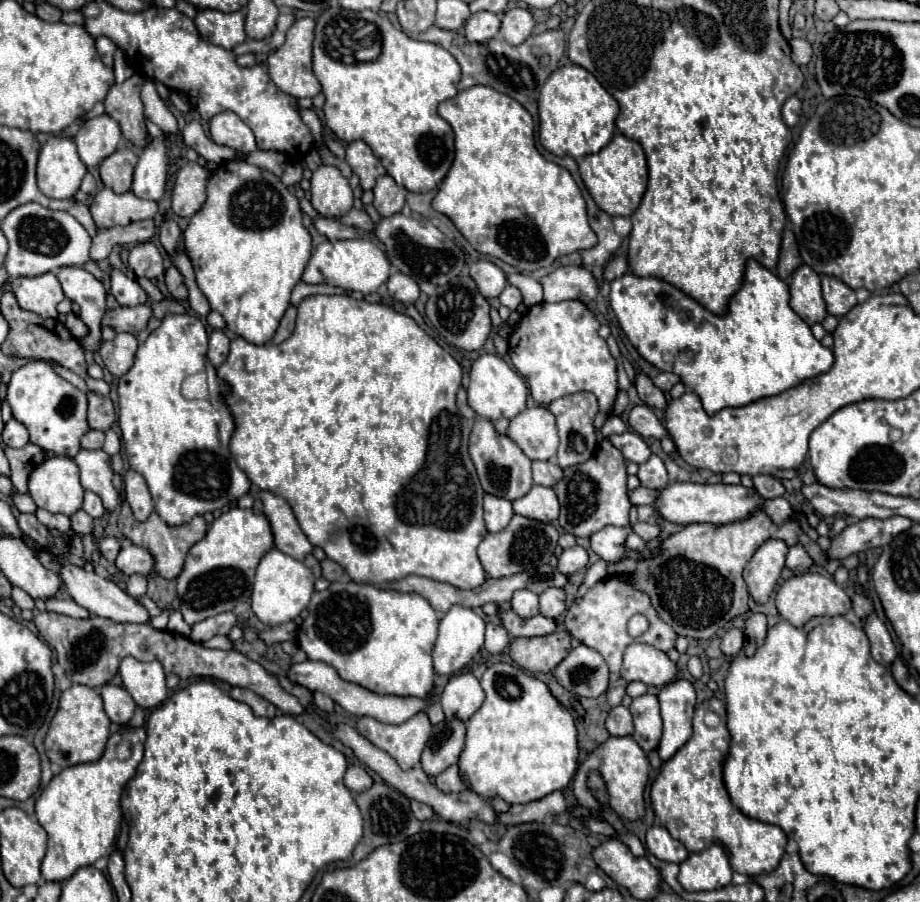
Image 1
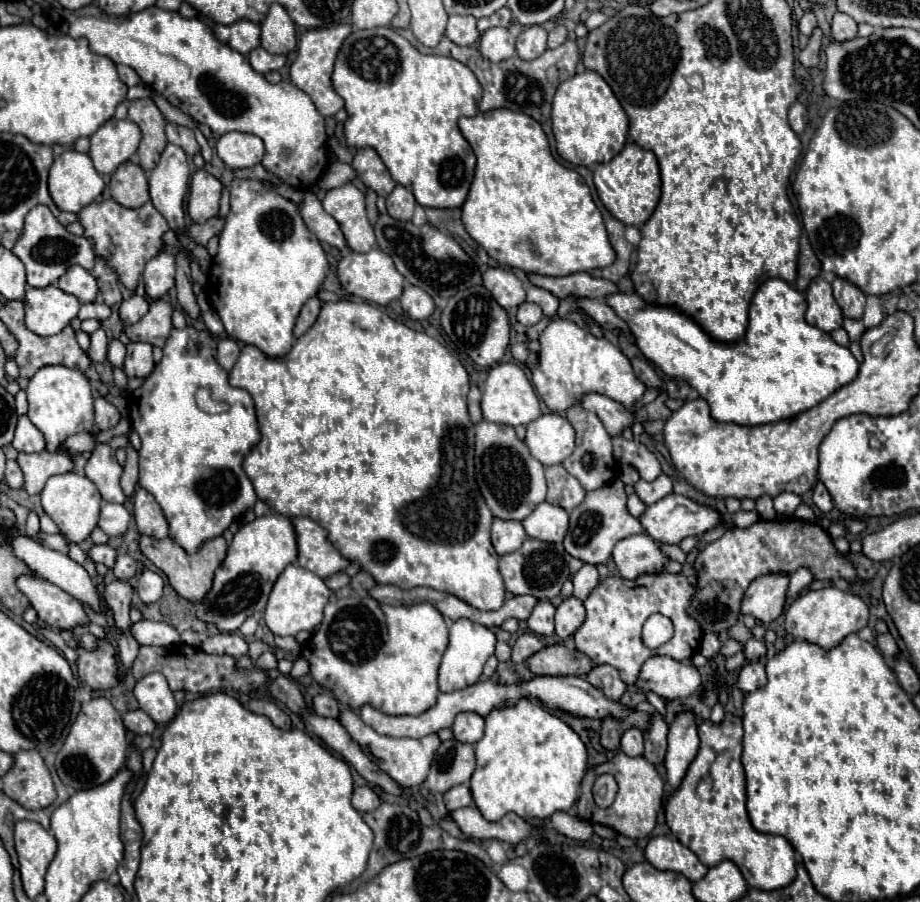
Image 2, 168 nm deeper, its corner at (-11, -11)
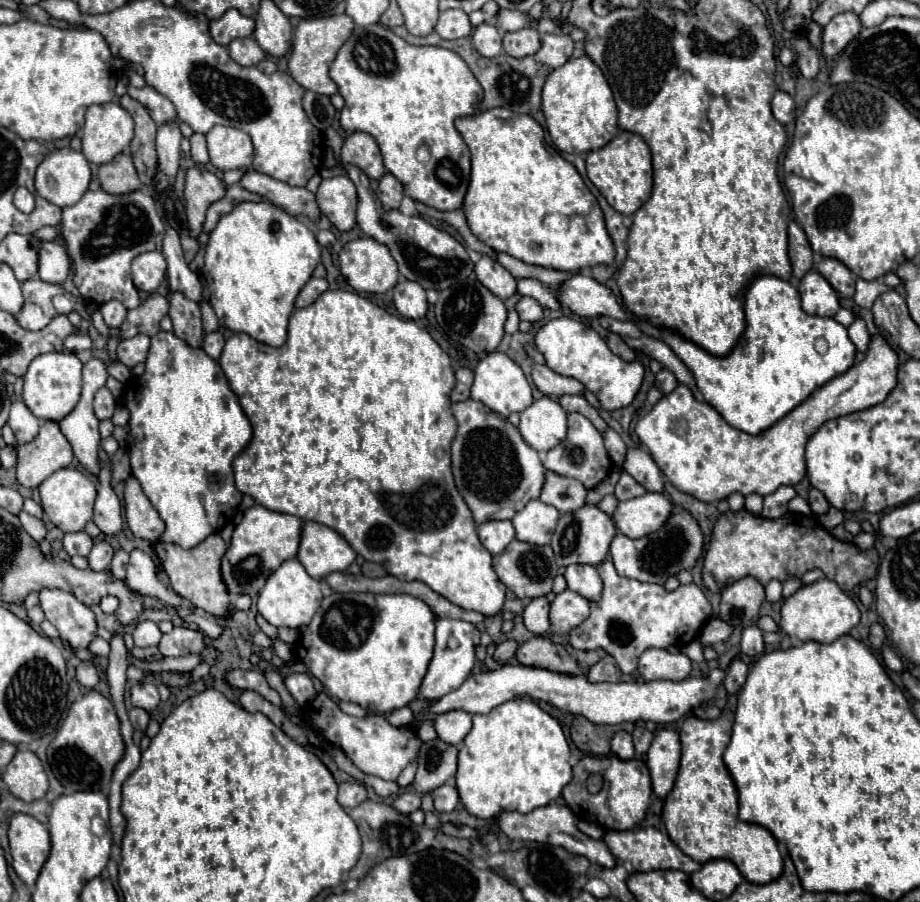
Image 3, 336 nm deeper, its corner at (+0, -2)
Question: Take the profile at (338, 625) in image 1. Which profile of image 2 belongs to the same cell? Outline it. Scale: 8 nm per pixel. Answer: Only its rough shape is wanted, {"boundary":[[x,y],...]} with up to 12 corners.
{"boundary":[[429,602],[325,606],[301,646],[353,710],[421,714],[447,624]]}

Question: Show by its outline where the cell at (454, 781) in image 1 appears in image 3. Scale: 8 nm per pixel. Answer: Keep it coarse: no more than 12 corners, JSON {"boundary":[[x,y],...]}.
{"boundary":[[452,781],[434,789],[438,813],[450,813],[458,803],[458,791]]}

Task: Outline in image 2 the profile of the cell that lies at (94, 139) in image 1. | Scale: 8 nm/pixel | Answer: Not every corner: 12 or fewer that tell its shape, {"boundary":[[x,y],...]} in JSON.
{"boundary":[[107,120],[89,156],[99,174],[113,174],[139,148],[131,120]]}

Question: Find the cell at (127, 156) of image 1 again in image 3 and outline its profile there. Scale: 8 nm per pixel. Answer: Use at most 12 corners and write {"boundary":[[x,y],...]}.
{"boundary":[[126,151],[100,165],[102,189],[112,195],[142,187]]}

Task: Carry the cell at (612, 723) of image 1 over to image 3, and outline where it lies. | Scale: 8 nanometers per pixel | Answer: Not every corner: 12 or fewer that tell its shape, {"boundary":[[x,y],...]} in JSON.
{"boundary":[[628,731],[612,737],[612,753],[620,759],[634,757],[634,743]]}

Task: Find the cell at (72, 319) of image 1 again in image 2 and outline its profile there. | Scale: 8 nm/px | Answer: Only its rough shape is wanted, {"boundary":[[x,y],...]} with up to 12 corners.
{"boundary":[[149,342],[127,346],[125,374],[145,378],[153,372]]}

